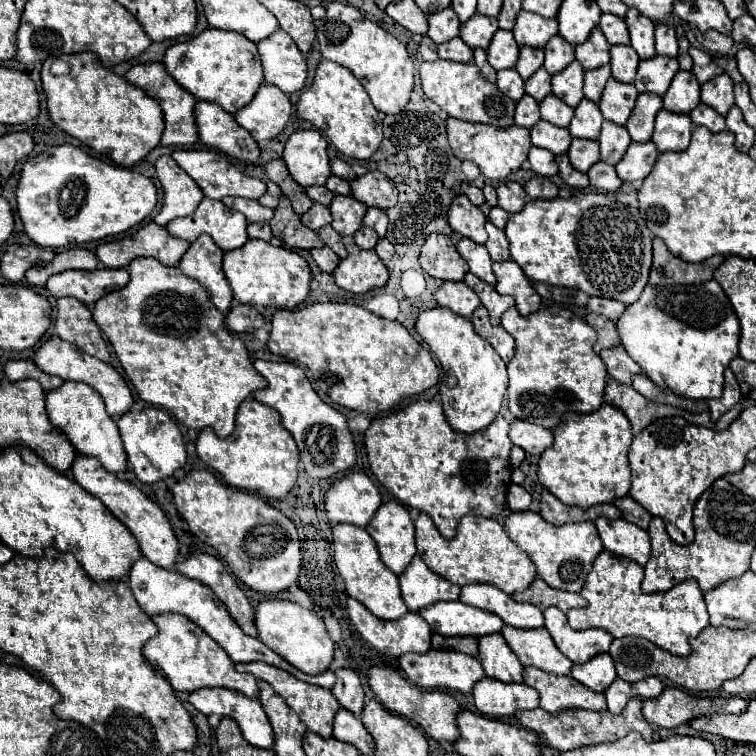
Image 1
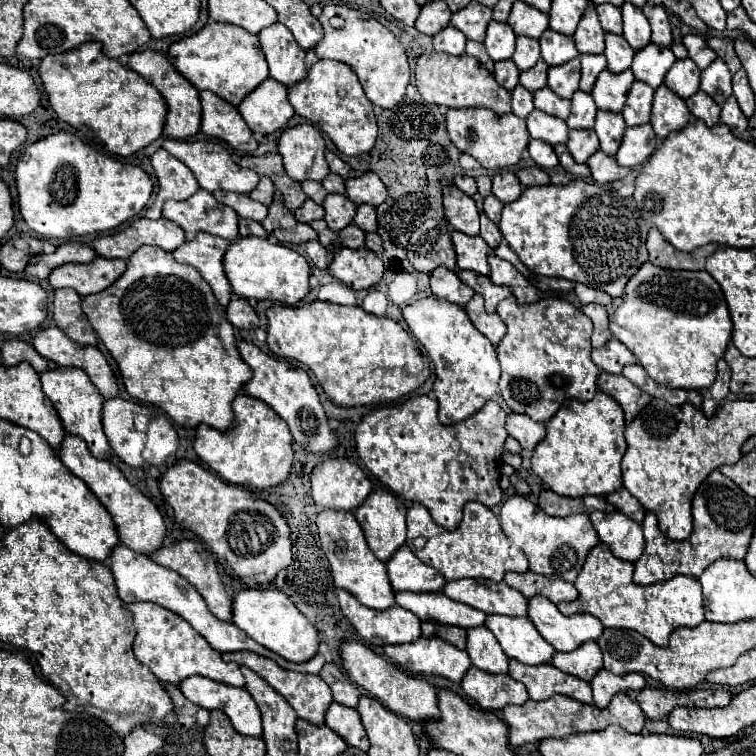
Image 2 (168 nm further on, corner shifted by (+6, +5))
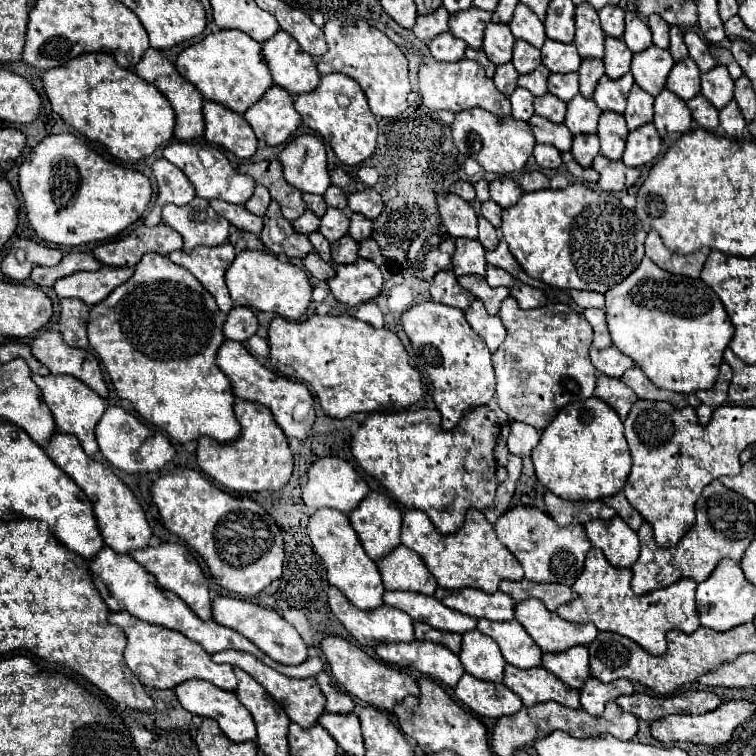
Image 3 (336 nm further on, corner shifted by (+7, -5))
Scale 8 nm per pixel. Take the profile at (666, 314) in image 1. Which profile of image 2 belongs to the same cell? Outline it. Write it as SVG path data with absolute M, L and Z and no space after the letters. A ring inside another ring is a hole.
M641 264L635 276L631 276L625 292L611 300L609 306L609 328L617 340L621 340L647 370L647 374L669 388L683 390L701 390L709 388L715 380L717 360L725 354L731 340L731 316L725 302L725 296L713 276L705 270L667 270L651 264Z

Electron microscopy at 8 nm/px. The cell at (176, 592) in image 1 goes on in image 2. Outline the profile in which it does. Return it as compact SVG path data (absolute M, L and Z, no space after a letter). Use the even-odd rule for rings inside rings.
M117 544L111 550L109 556L109 568L113 572L115 578L115 586L117 586L117 594L123 602L153 602L159 604L175 614L179 614L181 618L185 618L217 652L235 652L235 650L251 650L257 652L265 658L275 660L281 668L285 670L293 670L293 672L305 672L305 674L319 674L319 670L325 664L325 658L321 654L315 654L311 660L307 660L305 664L289 664L289 660L281 660L281 656L273 656L273 652L269 652L267 648L261 648L261 644L253 644L253 640L249 640L249 636L245 636L245 632L241 632L241 628L237 628L233 622L223 622L219 618L215 618L207 604L203 602L203 598L199 596L199 592L187 582L183 580L183 576L179 576L177 572L155 564L149 556L137 554L131 548L127 548L125 544Z

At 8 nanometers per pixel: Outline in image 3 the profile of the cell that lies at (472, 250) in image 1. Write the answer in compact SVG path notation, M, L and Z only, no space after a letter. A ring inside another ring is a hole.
M456 238L456 252L452 256L454 264L454 274L466 276L466 274L476 274L476 276L486 276L486 250L478 240L468 240L468 238Z

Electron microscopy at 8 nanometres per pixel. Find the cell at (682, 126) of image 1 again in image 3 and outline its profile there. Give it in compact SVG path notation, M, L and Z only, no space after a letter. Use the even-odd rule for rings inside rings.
M664 88L654 102L654 126L660 138L666 138L672 132L684 134L690 130L690 124L692 116L686 102Z

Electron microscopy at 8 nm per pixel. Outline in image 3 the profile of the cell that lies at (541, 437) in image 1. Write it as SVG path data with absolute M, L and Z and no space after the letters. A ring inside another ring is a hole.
M510 422L510 436L508 436L508 448L512 454L524 458L530 456L534 446L540 442L540 432L524 422Z

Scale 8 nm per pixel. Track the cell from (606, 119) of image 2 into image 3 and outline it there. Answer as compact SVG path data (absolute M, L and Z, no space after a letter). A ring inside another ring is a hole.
M602 112L598 122L598 138L600 138L600 154L610 160L620 160L626 144L628 128L622 114Z

